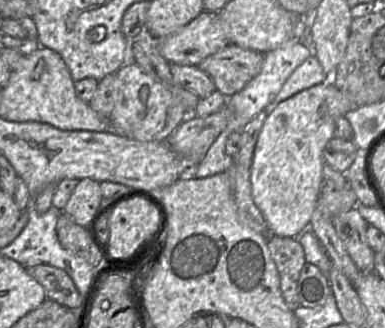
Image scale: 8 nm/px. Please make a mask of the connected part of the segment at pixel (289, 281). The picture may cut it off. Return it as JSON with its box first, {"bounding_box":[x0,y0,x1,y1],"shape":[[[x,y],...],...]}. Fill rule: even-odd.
{"bounding_box":[267,236,306,311],"shape":[[[271,236],[267,246],[280,276],[280,288],[286,305],[292,311],[299,305],[297,284],[300,271],[306,263],[302,245],[296,238]]]}

